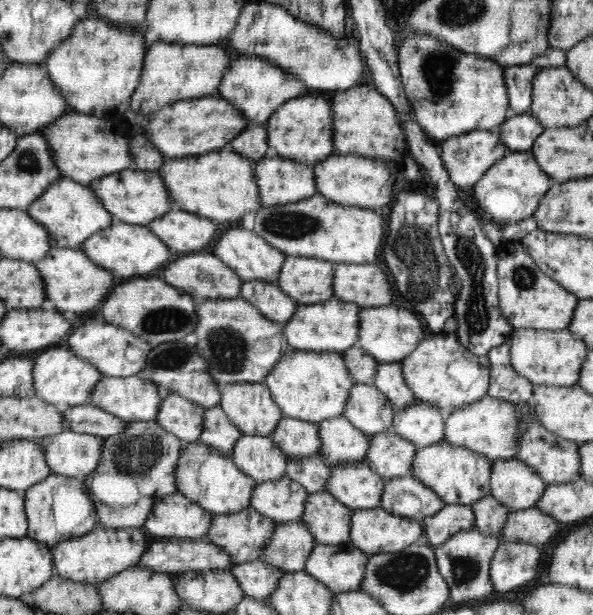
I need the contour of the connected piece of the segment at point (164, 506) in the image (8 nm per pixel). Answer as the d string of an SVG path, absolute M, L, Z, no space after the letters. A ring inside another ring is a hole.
M176 492L160 497L154 503L154 509L148 514L143 529L147 534L158 539L180 538L184 540L206 539L212 513L184 495Z

